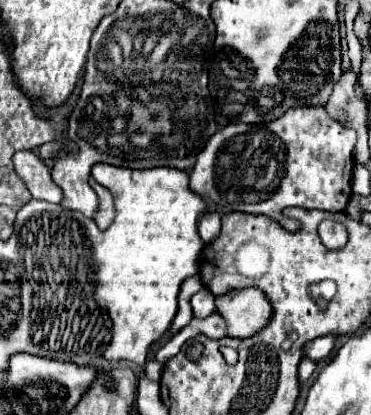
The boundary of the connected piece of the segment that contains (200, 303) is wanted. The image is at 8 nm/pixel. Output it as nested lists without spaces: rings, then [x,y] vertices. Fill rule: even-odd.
[[[203,288],[191,298],[191,308],[193,308],[193,318],[207,318],[215,310],[215,296]]]

